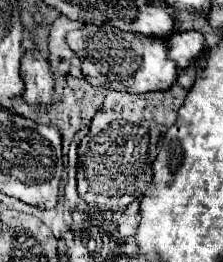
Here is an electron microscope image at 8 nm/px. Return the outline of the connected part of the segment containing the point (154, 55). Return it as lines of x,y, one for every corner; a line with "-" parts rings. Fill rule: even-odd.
85,25
67,35
69,47
81,61
81,71
91,85
103,85
121,93
151,93
167,91
179,77
177,65
169,59
169,49
163,39
125,33
107,25

